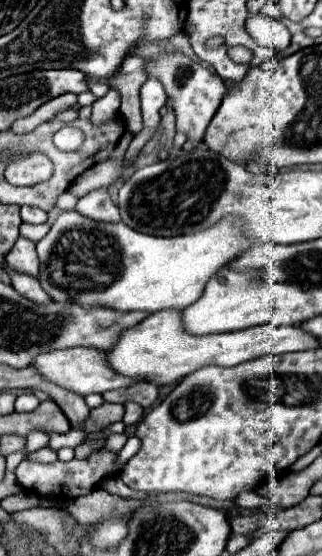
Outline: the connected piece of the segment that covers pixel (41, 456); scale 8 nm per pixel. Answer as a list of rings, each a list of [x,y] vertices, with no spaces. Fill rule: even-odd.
[[[42,448],[42,450],[36,450],[36,452],[32,452],[32,454],[28,454],[28,456],[26,456],[26,460],[42,462],[42,464],[50,464],[50,462],[54,462],[54,460],[57,459],[56,451],[50,448]]]

